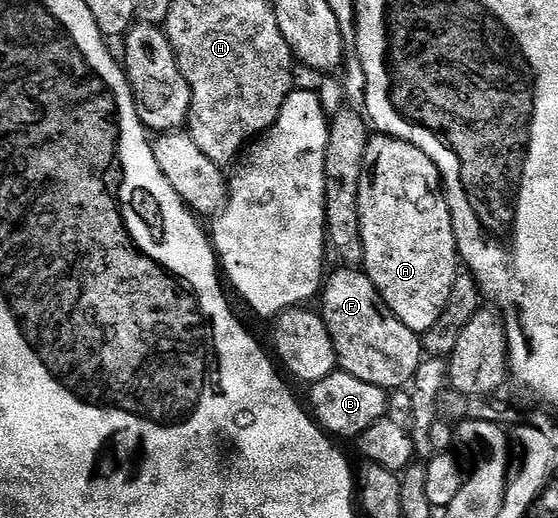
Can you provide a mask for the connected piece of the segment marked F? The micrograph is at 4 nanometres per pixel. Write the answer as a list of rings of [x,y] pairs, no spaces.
[[[351,265],[340,268],[326,276],[321,288],[323,324],[329,329],[338,366],[388,393],[406,388],[425,358],[422,338],[393,314],[366,271]]]

